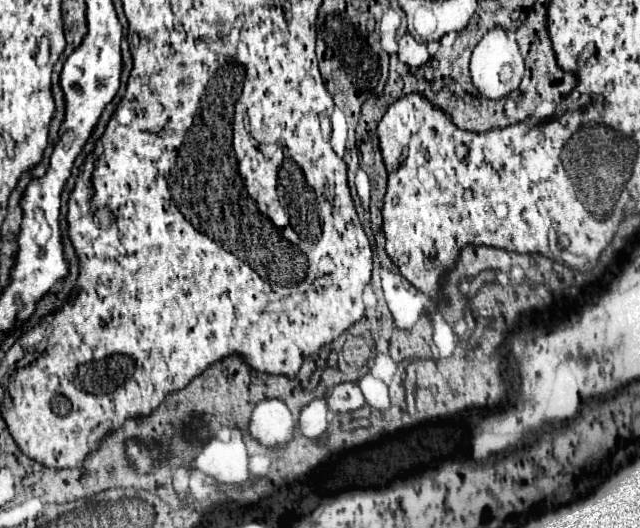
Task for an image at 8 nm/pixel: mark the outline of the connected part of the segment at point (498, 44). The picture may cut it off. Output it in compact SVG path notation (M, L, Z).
M501 27L487 31L471 55L471 77L473 77L475 89L485 99L501 99L519 87L523 75L525 75L525 61L523 61L517 41L511 39L507 31Z

